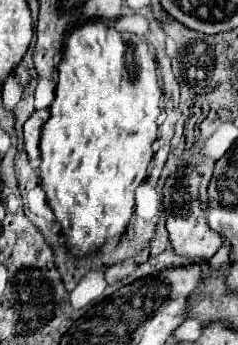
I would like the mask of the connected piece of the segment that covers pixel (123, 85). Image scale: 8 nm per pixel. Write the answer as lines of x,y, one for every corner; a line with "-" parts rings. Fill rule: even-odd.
80,19
76,21
70,31
66,33
64,39
64,51
62,51
62,63
58,65
58,83
56,83
56,99
50,107
50,119
42,129
42,139
40,139
40,157
42,157
42,165
40,165
40,185
46,191
48,203
56,215
56,221
62,225
62,233
66,235
66,245
74,255
88,255
92,251
96,251
98,247
104,245
104,241
112,235
122,235
132,219
134,213
134,191
136,187
148,177
148,165
152,161
152,143
156,141
156,131
158,131
158,115
162,113
160,109
160,99
164,103
164,93
158,85
158,73
154,67
154,55
150,53
148,43
142,41
130,41
128,35
122,35
116,29
116,19
-
126,53
132,53
132,65
136,67
136,73
128,71
128,63
126,63

